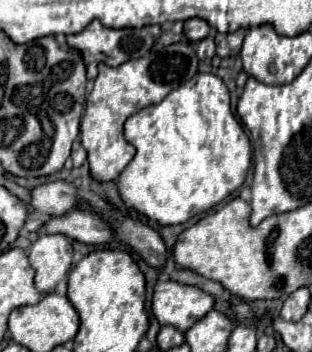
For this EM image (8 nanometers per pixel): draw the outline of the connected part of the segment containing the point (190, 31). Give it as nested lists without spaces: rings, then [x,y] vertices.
[[[187,19],[185,21],[185,37],[189,41],[201,41],[209,35],[209,31],[211,31],[211,27],[203,19]]]

